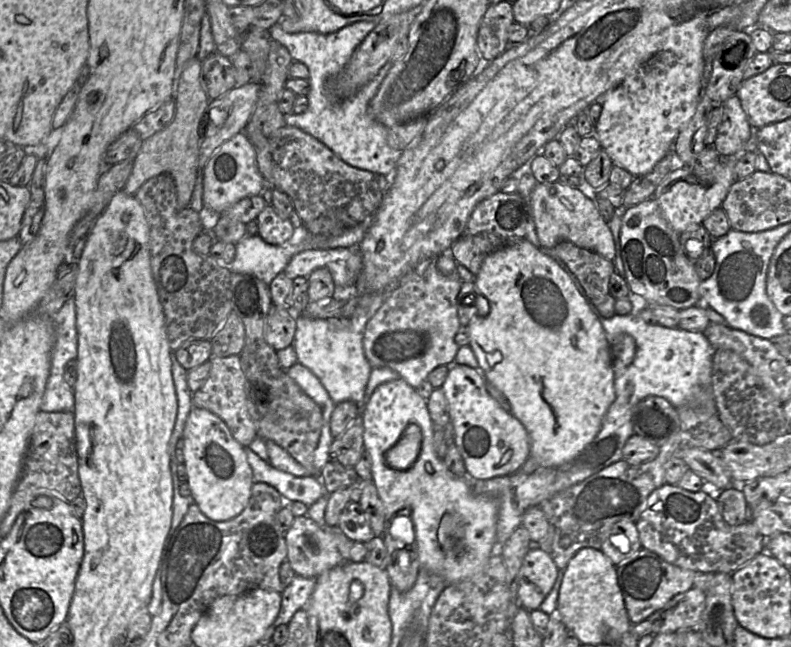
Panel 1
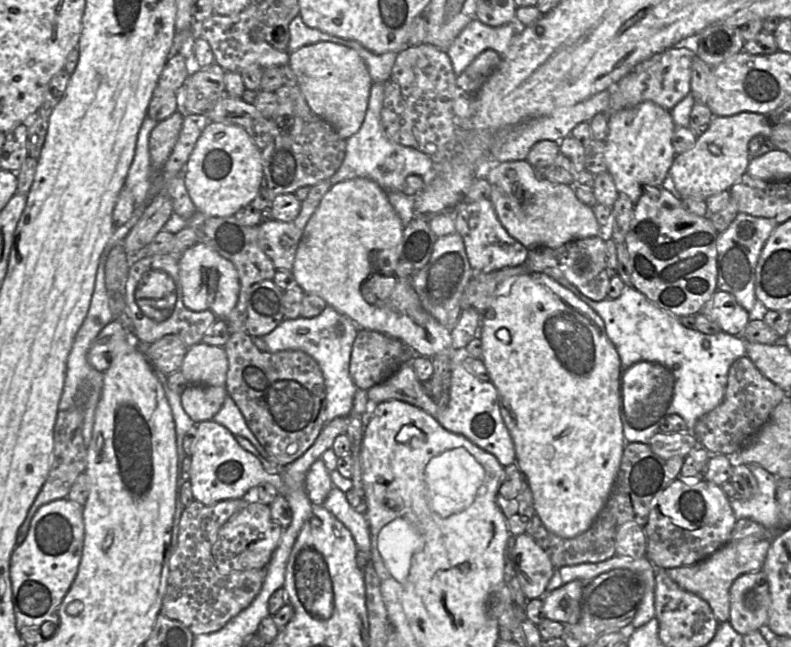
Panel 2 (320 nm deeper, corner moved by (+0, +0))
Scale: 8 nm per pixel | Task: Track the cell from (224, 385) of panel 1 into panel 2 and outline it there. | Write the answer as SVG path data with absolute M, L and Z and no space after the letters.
M189 384L180 394L181 405L194 423L213 419L228 395L224 386Z

